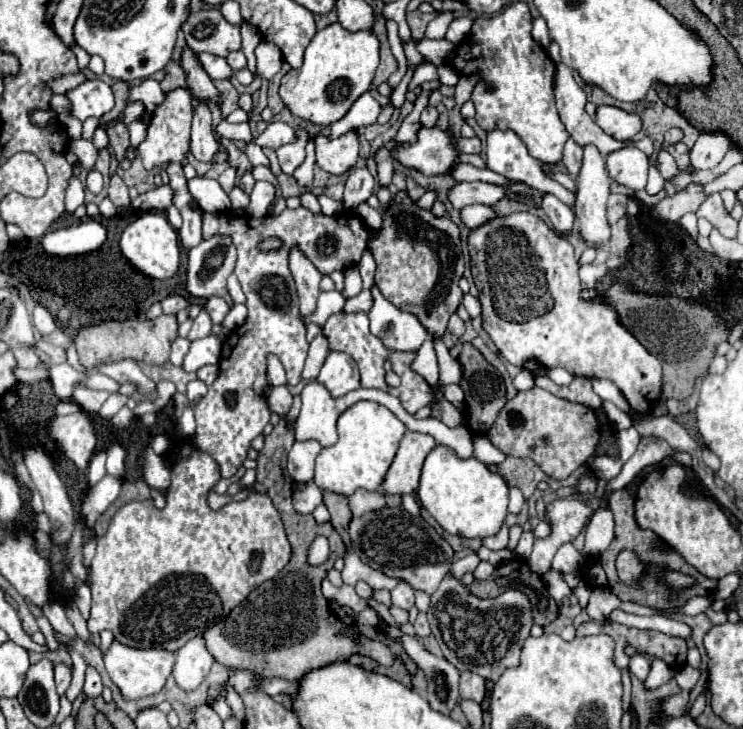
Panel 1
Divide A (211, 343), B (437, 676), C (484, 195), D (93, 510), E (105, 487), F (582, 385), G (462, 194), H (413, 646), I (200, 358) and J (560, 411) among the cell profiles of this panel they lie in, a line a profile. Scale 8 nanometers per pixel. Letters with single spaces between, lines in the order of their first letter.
A I
B H
C G
D E
F
J

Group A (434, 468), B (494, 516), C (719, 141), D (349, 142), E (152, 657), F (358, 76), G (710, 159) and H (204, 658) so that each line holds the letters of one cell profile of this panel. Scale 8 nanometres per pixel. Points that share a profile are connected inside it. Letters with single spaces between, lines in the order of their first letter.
A B
C G
D
E
F
H

